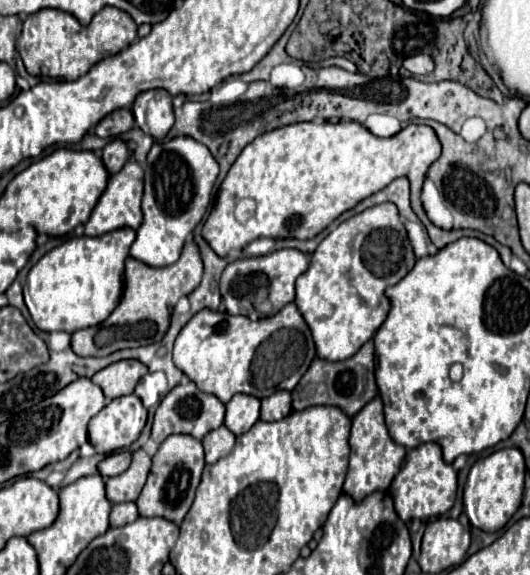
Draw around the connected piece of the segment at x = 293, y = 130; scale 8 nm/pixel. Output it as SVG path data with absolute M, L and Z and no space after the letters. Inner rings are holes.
M302 121L278 127L270 133L262 133L242 149L218 189L216 205L202 227L202 237L220 257L226 257L230 249L244 249L258 237L314 239L338 215L362 199L378 193L398 177L408 177L412 209L426 225L438 249L464 235L474 235L494 245L502 261L510 265L512 249L496 243L492 237L466 229L444 231L430 223L422 209L420 191L428 167L438 157L440 141L428 125L412 123L392 137L376 137L356 121Z

